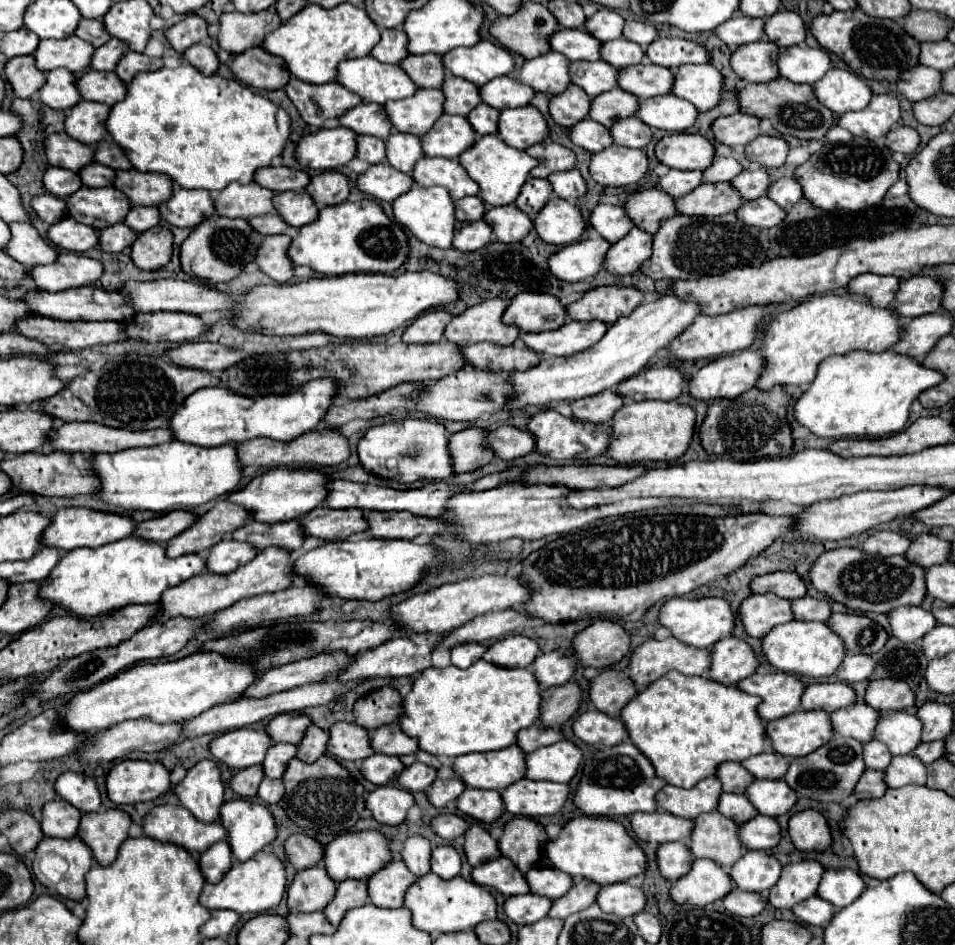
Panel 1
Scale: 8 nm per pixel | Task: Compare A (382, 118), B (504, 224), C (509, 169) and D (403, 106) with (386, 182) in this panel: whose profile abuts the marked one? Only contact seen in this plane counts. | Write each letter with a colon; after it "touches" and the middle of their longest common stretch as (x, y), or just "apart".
A: apart
B: apart
C: apart
D: apart

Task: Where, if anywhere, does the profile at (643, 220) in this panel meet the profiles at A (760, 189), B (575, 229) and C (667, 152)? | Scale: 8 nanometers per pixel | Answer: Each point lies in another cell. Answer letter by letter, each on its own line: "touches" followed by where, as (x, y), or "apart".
A: apart
B: apart
C: apart

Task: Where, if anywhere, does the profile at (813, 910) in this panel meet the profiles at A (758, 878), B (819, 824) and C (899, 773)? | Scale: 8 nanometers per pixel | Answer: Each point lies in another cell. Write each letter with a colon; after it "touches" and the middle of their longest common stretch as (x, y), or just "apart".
A: apart
B: apart
C: apart

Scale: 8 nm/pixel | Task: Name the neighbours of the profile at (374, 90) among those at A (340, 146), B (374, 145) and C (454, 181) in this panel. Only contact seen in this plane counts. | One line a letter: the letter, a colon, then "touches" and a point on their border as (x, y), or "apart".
A: apart
B: apart
C: apart

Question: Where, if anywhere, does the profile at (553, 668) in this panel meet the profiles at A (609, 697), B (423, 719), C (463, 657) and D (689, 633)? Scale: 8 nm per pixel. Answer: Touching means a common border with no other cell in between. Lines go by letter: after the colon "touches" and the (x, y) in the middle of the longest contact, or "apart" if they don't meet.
A: apart
B: touches (535, 677)
C: apart
D: apart

